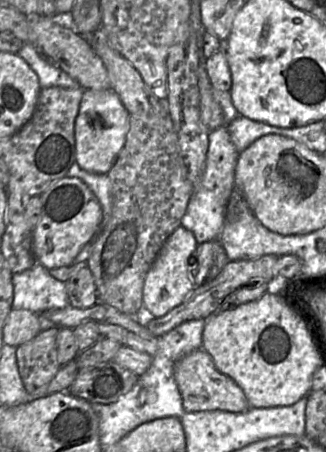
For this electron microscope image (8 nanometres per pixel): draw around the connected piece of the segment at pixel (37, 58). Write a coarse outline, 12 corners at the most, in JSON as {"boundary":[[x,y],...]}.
{"boundary":[[32,44],[17,54],[35,71],[41,89],[81,88]]}

